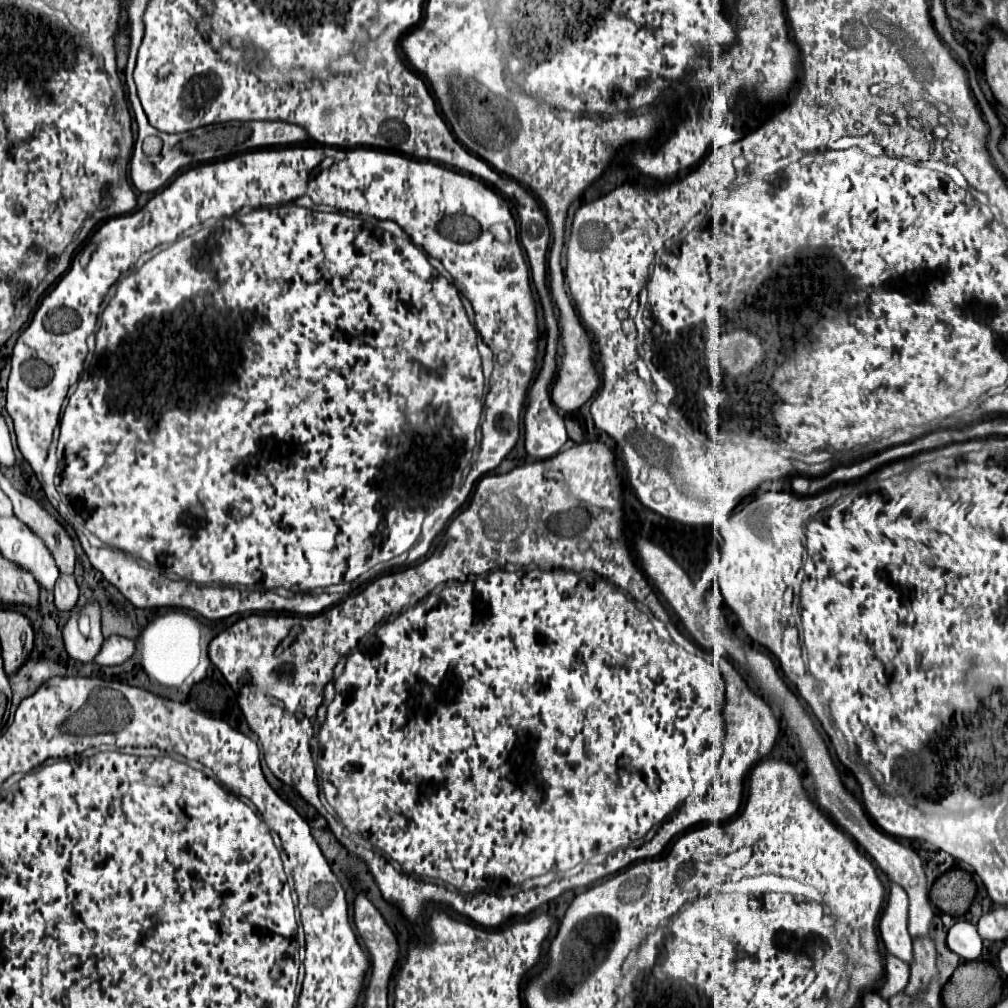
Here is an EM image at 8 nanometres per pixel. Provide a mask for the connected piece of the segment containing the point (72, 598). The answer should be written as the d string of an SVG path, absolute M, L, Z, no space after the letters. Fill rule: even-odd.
M59 576L57 584L55 584L55 606L61 612L69 612L75 608L79 598L79 588L75 584L73 576Z

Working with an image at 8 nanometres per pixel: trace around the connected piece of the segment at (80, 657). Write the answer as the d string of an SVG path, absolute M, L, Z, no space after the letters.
M93 602L93 604L87 604L85 610L83 610L89 620L91 620L91 632L89 636L85 638L79 628L77 628L77 614L71 612L71 618L67 620L65 628L63 628L63 638L65 638L65 650L67 654L77 660L77 662L93 662L93 658L97 656L97 650L101 650L101 644L103 644L103 634L101 634L101 612L99 612L99 606Z

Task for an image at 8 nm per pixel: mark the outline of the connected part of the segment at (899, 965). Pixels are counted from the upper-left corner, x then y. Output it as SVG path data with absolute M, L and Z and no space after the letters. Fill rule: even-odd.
M887 954L885 958L885 982L881 984L881 998L889 1000L895 994L901 994L905 990L905 984L909 982L909 966L901 962L899 958Z

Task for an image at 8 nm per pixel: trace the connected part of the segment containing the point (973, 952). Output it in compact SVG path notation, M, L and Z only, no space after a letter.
M959 920L951 926L947 934L947 946L961 958L975 960L981 954L983 942L981 942L981 936L977 934L977 928L971 922Z

